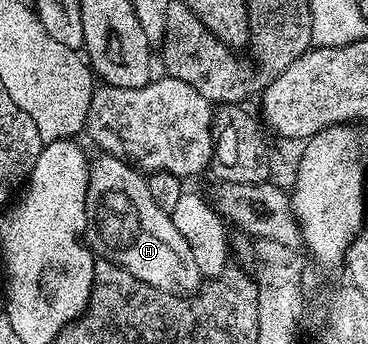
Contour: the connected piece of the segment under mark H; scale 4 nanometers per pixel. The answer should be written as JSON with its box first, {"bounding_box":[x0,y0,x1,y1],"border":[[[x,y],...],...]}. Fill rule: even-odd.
{"bounding_box":[83,154,202,298],"border":[[[100,154],[97,157],[97,160],[95,157],[91,161],[88,170],[88,197],[86,198],[88,226],[83,234],[88,247],[99,259],[109,260],[122,266],[127,272],[134,274],[134,278],[155,288],[161,288],[171,296],[187,298],[199,292],[202,287],[202,277],[198,270],[198,262],[194,262],[194,254],[190,251],[186,238],[178,234],[178,226],[174,226],[171,215],[154,203],[147,179],[128,161],[119,160],[117,156]]]}

